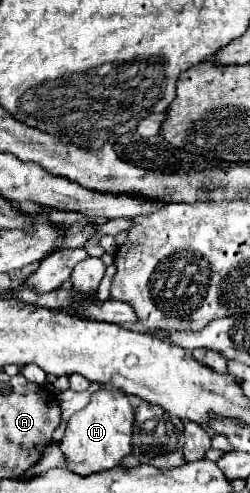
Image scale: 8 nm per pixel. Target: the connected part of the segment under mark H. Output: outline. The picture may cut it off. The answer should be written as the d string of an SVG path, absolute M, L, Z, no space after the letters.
M97 390L91 402L75 412L65 428L61 440L61 452L65 456L63 468L79 476L89 476L93 472L117 468L127 454L131 454L131 432L133 432L133 408L123 392L117 390Z

